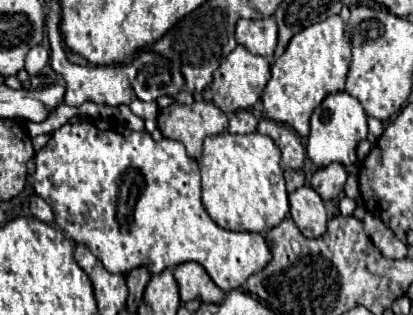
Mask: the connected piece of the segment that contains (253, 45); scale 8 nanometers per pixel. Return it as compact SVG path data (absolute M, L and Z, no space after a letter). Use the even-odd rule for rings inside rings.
M264 17L258 21L240 19L236 25L236 41L254 55L270 59L276 49L276 39L278 39L278 29L272 17Z

